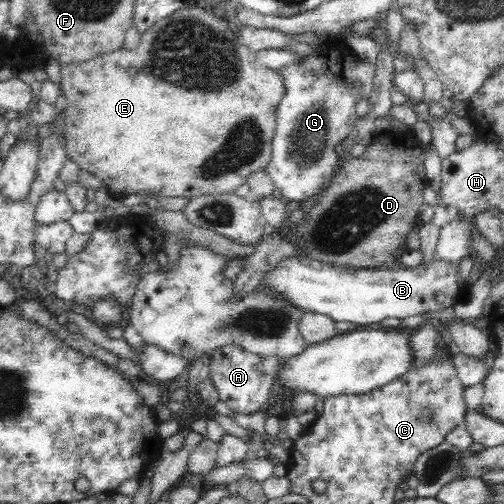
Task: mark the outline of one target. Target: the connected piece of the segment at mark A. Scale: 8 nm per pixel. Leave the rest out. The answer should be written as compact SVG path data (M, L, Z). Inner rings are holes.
M226 345L211 354L207 378L216 387L220 402L224 402L235 413L254 414L268 400L274 386L274 376L280 370L283 360L278 357L256 356L236 345Z

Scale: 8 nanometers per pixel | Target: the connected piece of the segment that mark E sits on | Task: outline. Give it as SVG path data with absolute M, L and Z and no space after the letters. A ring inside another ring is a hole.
M190 4L176 10L166 18L156 22L141 34L140 44L132 50L120 48L112 52L102 52L86 62L60 65L59 94L65 97L66 107L61 114L60 133L64 137L65 157L72 160L80 171L86 171L98 178L104 187L122 200L129 195L142 195L154 198L192 198L203 195L234 194L239 187L247 184L250 174L262 171L273 156L272 143L277 127L276 111L285 95L283 77L277 70L270 70L260 64L257 56L250 52L233 27L225 18L216 17L202 4Z

